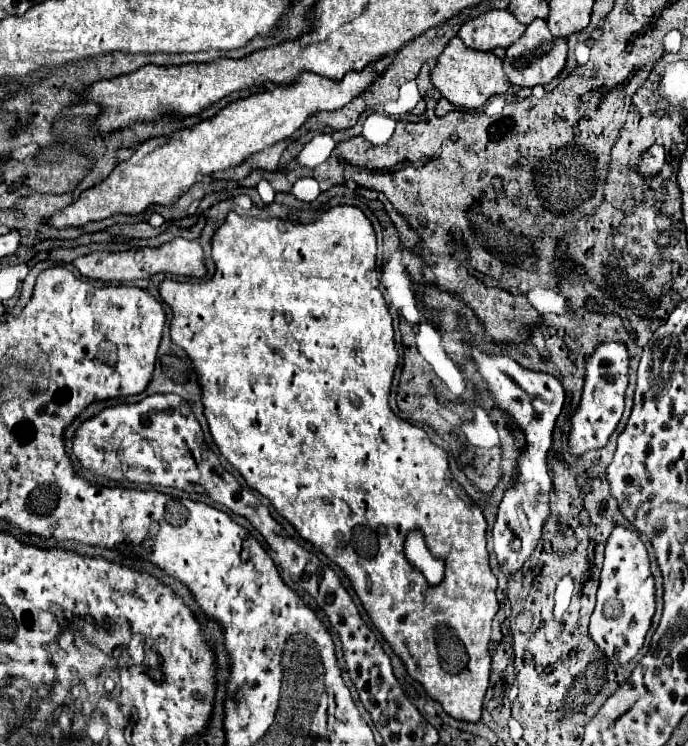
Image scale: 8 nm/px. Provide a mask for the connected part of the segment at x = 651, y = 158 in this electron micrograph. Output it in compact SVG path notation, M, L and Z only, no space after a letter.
M651 145L647 151L643 151L637 159L637 175L645 181L659 175L659 171L665 167L665 149L661 145Z

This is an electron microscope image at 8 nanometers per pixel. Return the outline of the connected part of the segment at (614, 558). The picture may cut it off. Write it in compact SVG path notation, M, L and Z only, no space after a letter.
M617 527L605 545L605 563L601 569L601 585L597 605L591 615L589 635L607 659L625 667L643 647L645 635L655 613L655 585L649 571L647 549L637 531Z

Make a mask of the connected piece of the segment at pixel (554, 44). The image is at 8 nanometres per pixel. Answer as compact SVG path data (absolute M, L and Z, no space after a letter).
M535 19L533 23L527 25L521 39L517 39L511 47L507 47L507 55L503 59L503 71L507 79L519 87L547 85L565 67L565 59L567 59L567 41L551 35L543 19Z

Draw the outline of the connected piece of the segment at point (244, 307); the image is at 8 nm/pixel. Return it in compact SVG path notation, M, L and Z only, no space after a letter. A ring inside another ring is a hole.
M339 205L323 213L321 219L299 225L281 219L247 219L239 217L233 211L227 215L225 223L213 235L213 263L215 275L207 283L181 283L165 279L159 285L161 299L171 307L173 321L171 321L171 339L183 347L189 355L199 387L201 387L201 401L203 413L209 423L211 437L221 451L221 455L243 475L245 483L267 497L275 511L285 517L295 531L323 555L327 555L335 565L339 565L345 575L349 577L357 597L361 599L371 623L379 629L385 641L393 647L393 651L401 657L407 673L419 681L427 695L443 705L443 709L459 719L459 721L479 721L481 719L481 705L485 699L485 691L489 687L489 669L491 669L491 655L489 655L489 635L491 635L491 621L499 611L497 601L497 579L489 567L489 553L485 547L485 517L481 509L473 503L473 499L463 491L463 487L453 479L449 471L447 453L429 441L423 429L409 425L407 421L399 419L389 407L391 383L397 369L397 349L393 341L391 329L391 315L387 311L387 303L379 289L379 275L377 275L377 245L375 245L375 231L371 221L359 207ZM421 529L427 547L431 553L443 559L445 563L445 577L439 585L429 585L415 567L407 565L407 557L403 555L403 543L409 531Z

